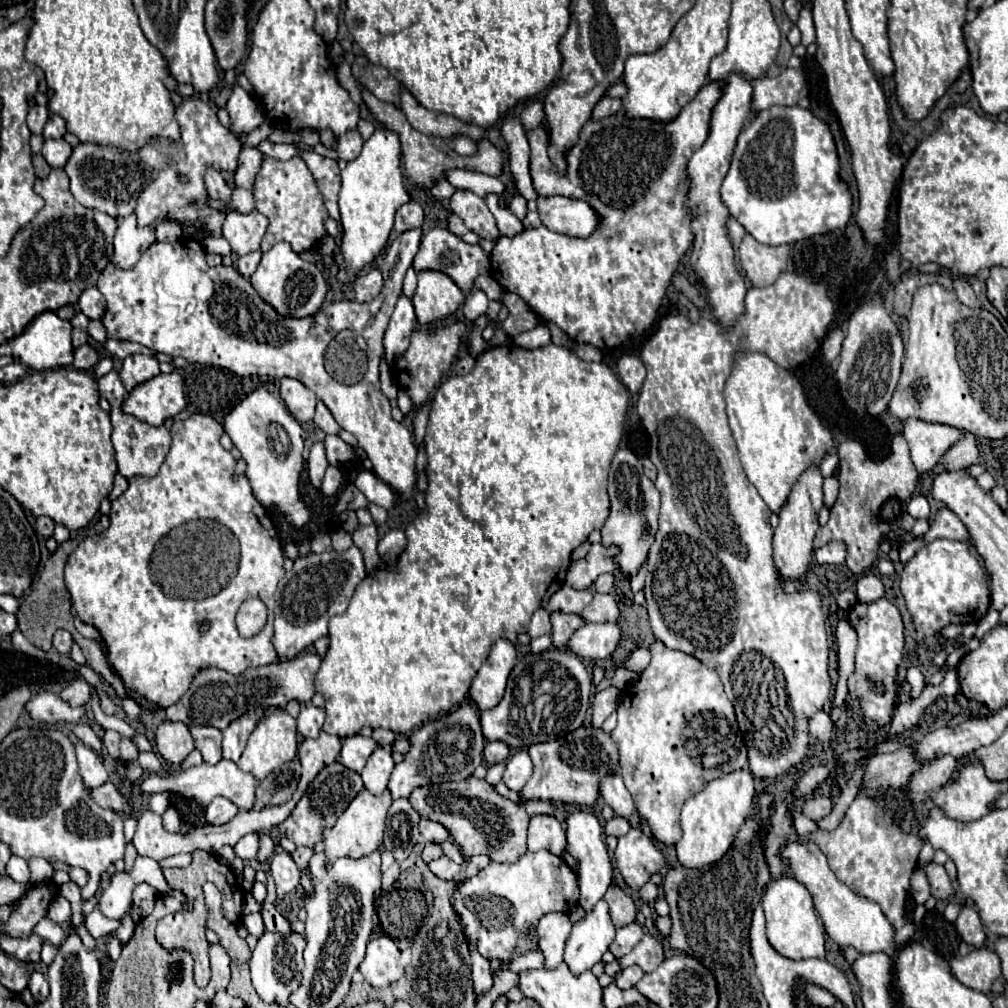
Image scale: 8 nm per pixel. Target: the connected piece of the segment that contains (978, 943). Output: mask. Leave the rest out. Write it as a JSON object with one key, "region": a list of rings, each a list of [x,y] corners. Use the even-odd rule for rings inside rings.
{"region":[[[964,905],[958,919],[956,919],[956,929],[958,929],[958,935],[972,947],[982,947],[982,943],[986,941],[986,933],[984,933],[984,925],[978,917],[978,913]]]}

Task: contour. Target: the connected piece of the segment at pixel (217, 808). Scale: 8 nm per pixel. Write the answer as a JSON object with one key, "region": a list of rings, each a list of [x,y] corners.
{"region":[[[214,797],[212,803],[206,807],[206,819],[212,825],[224,825],[232,817],[236,817],[236,813],[238,813],[238,807],[226,797]]]}

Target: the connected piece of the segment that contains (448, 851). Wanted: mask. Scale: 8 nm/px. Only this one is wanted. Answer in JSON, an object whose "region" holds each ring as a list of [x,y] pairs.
{"region":[[[444,841],[440,847],[442,847],[442,851],[444,851],[444,855],[446,855],[448,859],[452,859],[452,861],[456,861],[456,863],[460,863],[460,865],[466,863],[466,859],[460,855],[460,851],[458,851],[450,841]]]}

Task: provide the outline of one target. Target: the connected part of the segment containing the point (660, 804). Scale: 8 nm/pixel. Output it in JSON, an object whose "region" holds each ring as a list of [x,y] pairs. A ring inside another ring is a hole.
{"region":[[[654,641],[648,649],[652,655],[650,665],[622,691],[618,703],[618,723],[610,737],[618,745],[622,779],[640,817],[646,821],[652,837],[658,843],[672,847],[682,837],[680,809],[684,801],[698,793],[708,781],[748,767],[748,751],[736,723],[734,707],[724,693],[718,673],[702,665],[692,655],[668,649],[662,641]]]}

